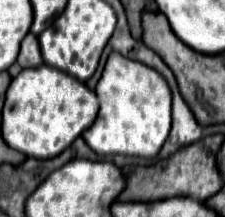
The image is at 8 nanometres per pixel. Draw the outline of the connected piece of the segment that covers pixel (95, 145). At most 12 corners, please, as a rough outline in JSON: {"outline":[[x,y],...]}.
{"outline":[[118,52],[82,134],[102,156],[154,158],[170,134],[170,88]]}

